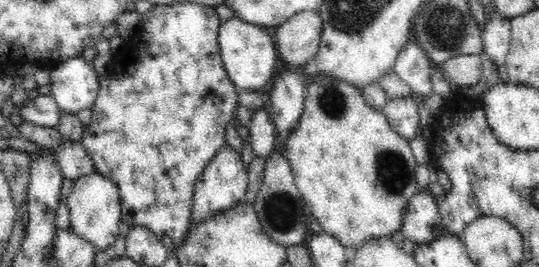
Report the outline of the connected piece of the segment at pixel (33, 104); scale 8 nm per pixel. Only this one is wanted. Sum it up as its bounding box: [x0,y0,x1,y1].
[19,93,61,127]

